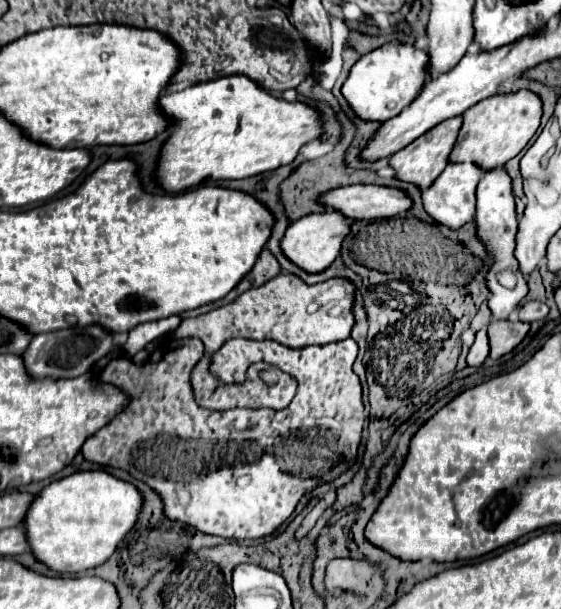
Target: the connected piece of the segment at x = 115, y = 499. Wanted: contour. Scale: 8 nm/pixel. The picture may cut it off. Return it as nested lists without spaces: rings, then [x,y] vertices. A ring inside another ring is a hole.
[[[105,470],[75,472],[71,476],[51,482],[45,490],[41,490],[33,508],[29,508],[29,516],[25,518],[25,528],[27,528],[31,552],[57,572],[83,572],[101,566],[119,548],[123,538],[135,528],[141,508],[143,508],[143,496],[139,488],[133,486],[131,482],[119,480]]]

